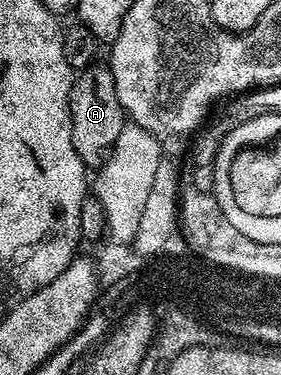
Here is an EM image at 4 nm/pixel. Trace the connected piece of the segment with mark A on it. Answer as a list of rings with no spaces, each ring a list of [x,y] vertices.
[[[90,65],[78,72],[71,88],[71,132],[73,133],[73,149],[77,149],[77,157],[81,157],[83,166],[98,169],[111,156],[117,137],[121,137],[121,129],[125,125],[125,116],[121,101],[117,101],[117,85],[113,85],[113,73],[110,66]]]

